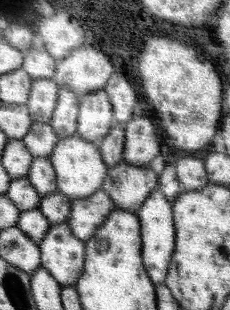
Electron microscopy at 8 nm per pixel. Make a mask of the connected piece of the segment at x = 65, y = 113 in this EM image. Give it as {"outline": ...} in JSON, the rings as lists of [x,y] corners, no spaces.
{"outline":[[[65,86],[58,87],[58,101],[48,122],[59,139],[76,134],[79,96]]]}

